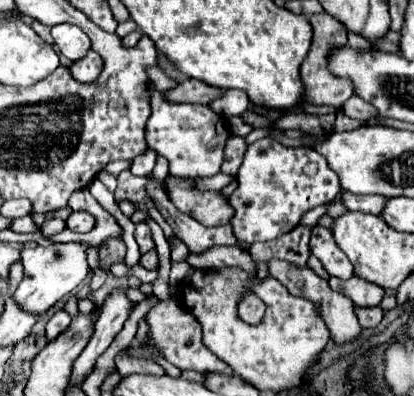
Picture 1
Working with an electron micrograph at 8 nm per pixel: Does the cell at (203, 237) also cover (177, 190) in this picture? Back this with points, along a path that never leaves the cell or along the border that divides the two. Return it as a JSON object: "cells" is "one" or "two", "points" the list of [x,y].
{"cells":"two","points":[[166,191],[169,199],[180,212],[192,217],[200,222],[200,224],[214,227],[229,223]]}

